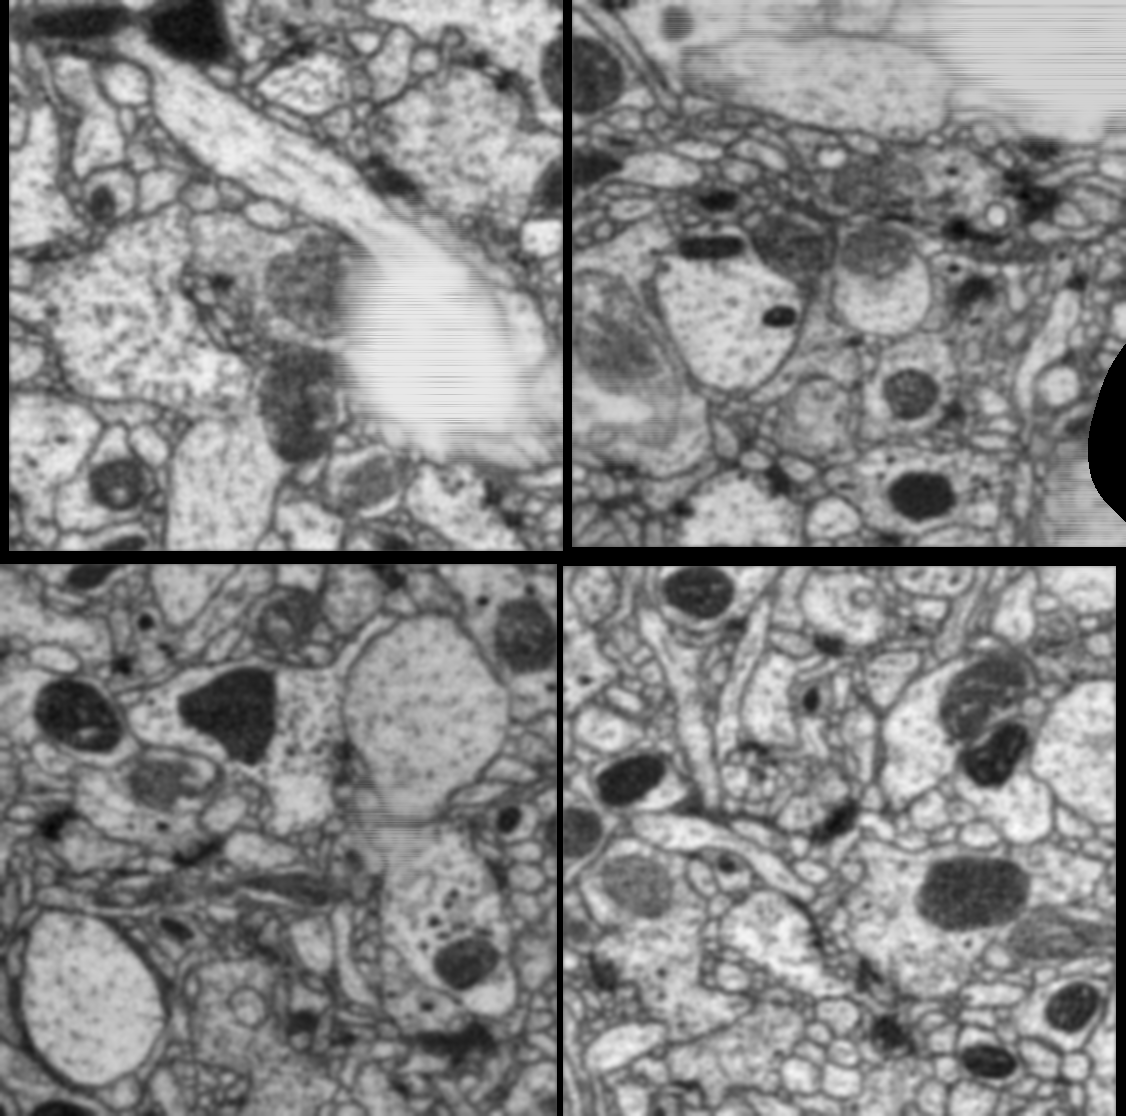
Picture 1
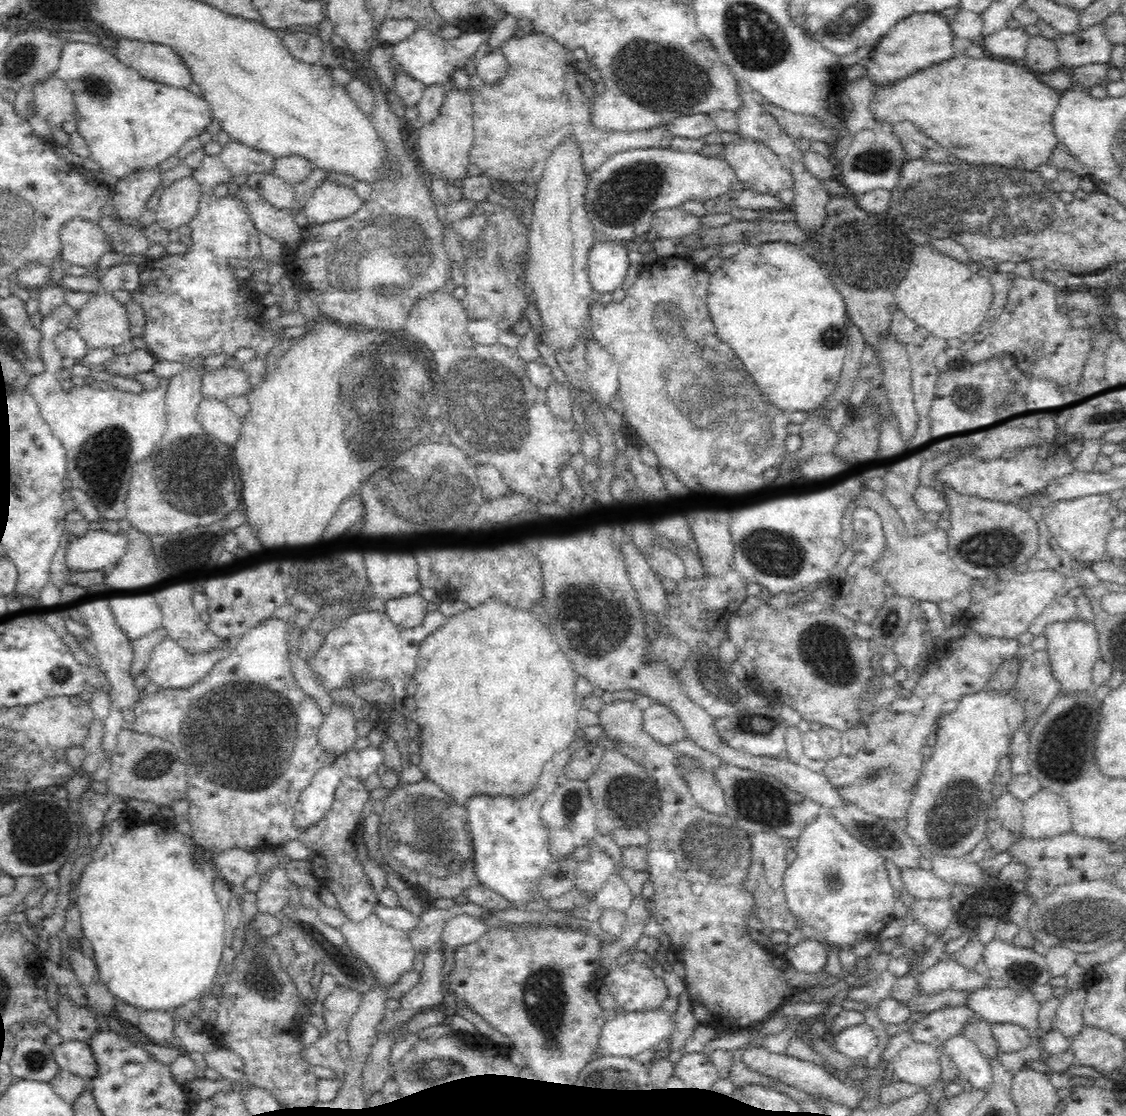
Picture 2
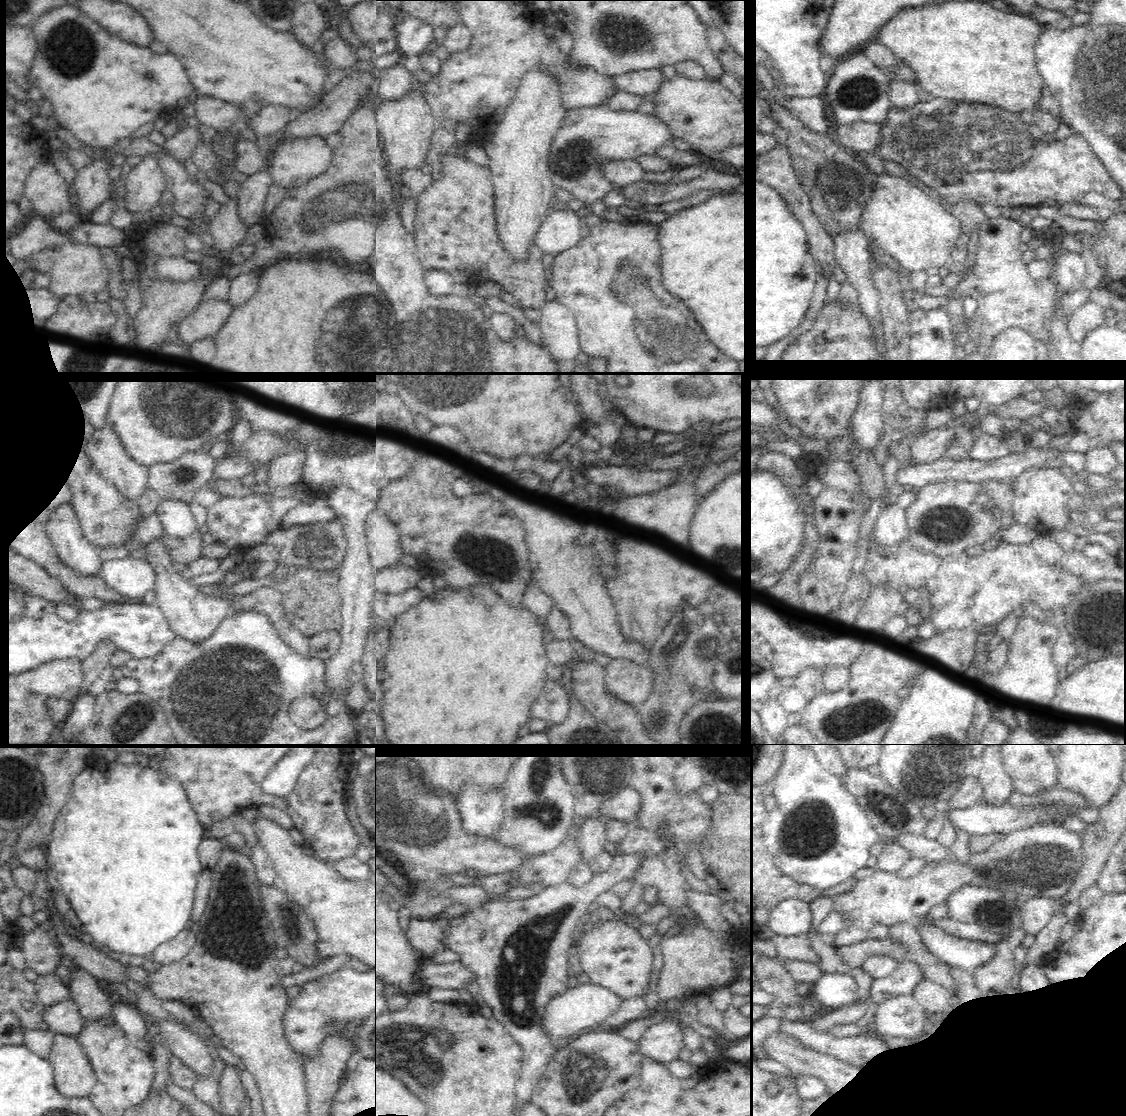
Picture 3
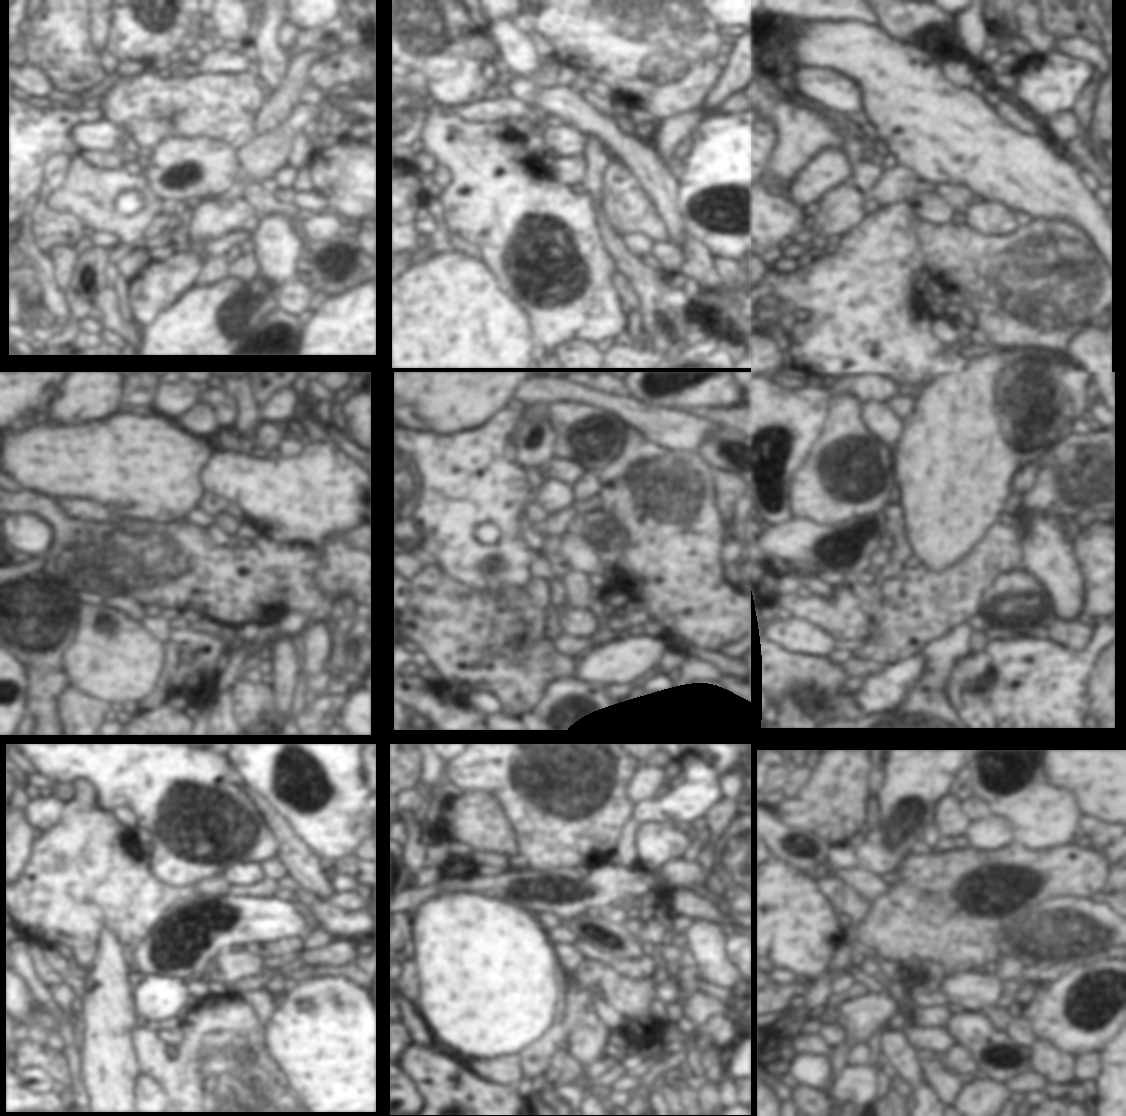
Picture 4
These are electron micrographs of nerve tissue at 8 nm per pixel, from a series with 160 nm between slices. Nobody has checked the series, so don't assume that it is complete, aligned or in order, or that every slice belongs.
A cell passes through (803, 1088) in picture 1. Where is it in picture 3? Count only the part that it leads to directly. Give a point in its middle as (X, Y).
(834, 990)

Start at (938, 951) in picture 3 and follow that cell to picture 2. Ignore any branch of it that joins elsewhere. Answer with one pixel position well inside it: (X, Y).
(994, 1005)

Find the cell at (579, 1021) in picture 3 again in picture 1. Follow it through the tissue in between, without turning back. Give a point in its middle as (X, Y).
(616, 1048)

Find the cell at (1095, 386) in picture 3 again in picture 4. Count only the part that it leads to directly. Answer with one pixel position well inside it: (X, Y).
(315, 5)

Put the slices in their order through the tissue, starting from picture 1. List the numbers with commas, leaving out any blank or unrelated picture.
1, 4, 2, 3

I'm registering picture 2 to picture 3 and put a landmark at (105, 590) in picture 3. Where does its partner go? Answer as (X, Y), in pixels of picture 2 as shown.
(119, 622)

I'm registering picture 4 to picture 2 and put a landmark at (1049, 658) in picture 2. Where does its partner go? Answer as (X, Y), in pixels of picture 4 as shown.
(243, 282)

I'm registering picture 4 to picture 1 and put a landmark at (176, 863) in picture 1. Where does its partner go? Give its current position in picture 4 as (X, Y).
(573, 856)

